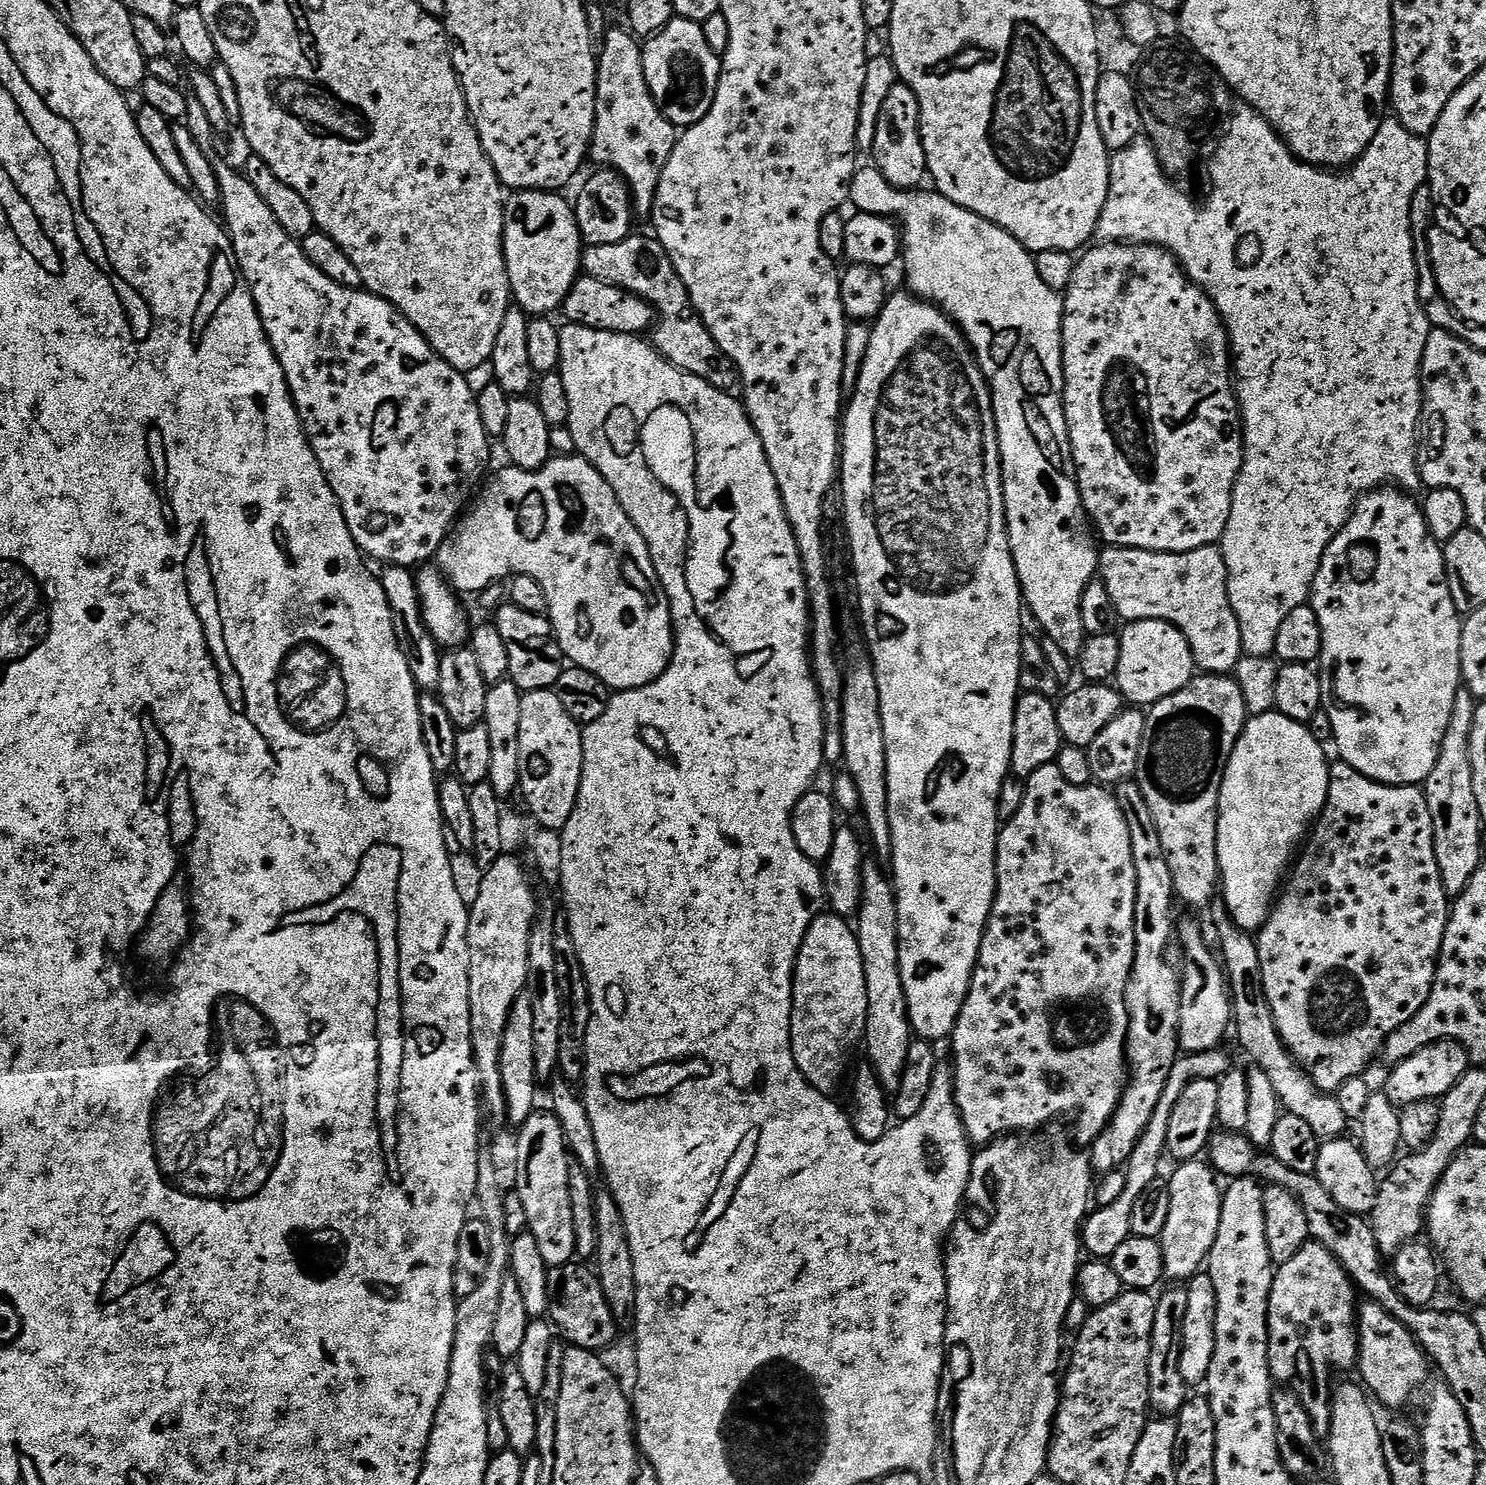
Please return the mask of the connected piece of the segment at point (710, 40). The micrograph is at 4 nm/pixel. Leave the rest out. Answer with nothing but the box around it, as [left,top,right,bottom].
[642,14,729,130]

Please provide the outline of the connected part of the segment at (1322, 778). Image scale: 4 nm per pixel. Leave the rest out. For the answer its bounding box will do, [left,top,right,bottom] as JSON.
[1216,710,1330,933]

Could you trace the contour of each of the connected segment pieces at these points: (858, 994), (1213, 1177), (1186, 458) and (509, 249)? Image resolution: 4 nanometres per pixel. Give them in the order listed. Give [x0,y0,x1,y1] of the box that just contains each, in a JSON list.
[[792,914,867,1094],[1159,1158,1222,1282],[1062,242,1244,552],[504,191,582,318]]

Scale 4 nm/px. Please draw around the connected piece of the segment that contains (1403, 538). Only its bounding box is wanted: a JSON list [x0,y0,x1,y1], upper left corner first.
[1310,486,1464,782]

